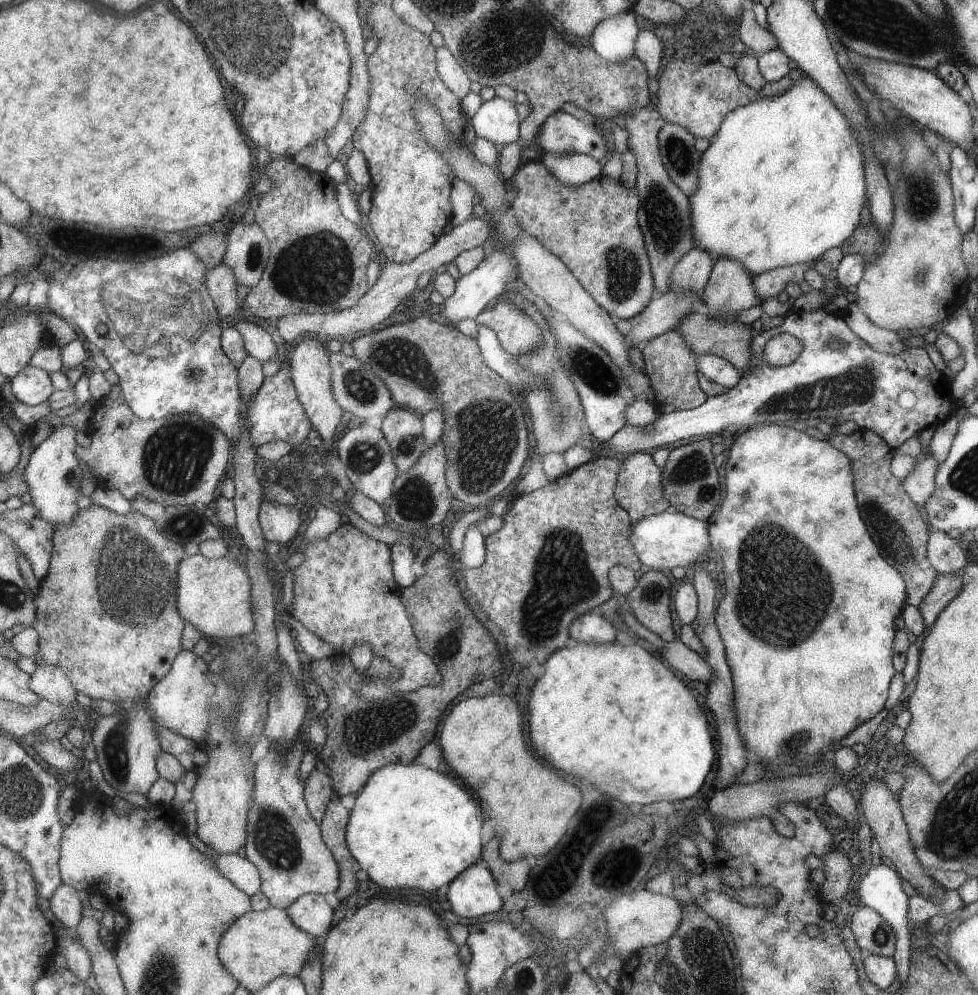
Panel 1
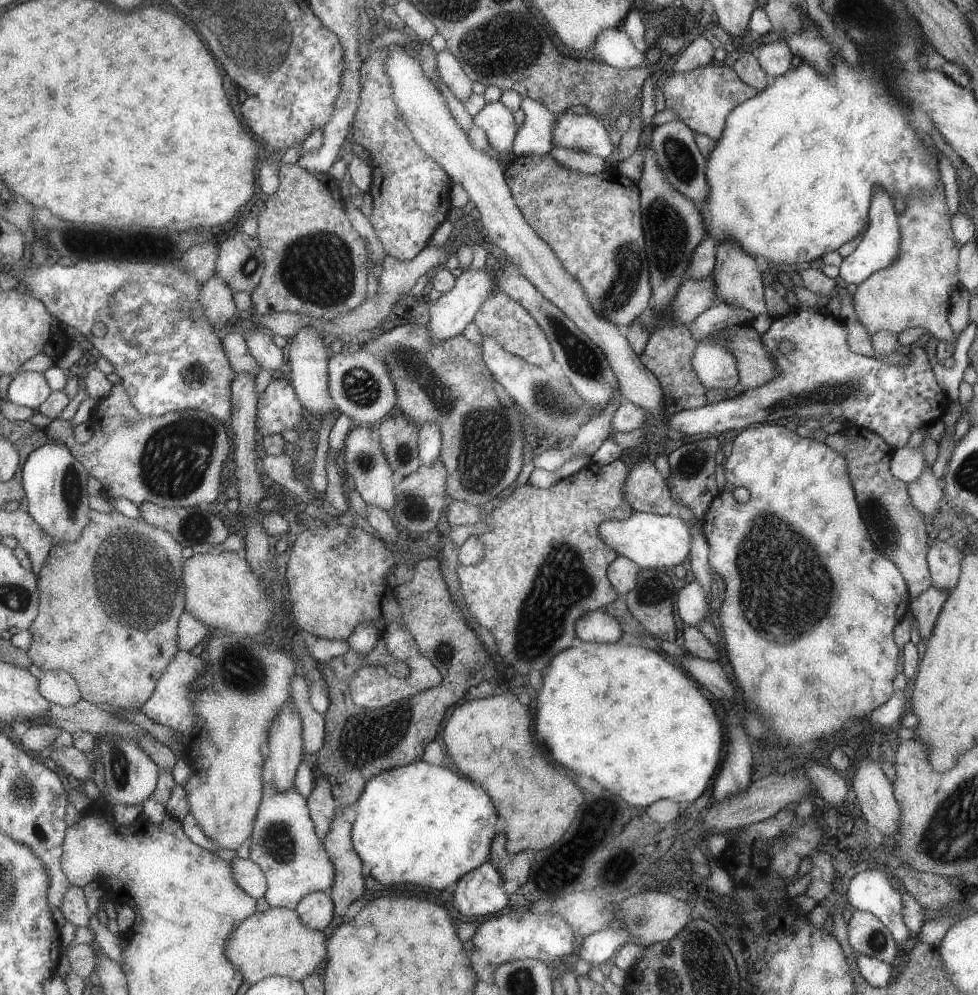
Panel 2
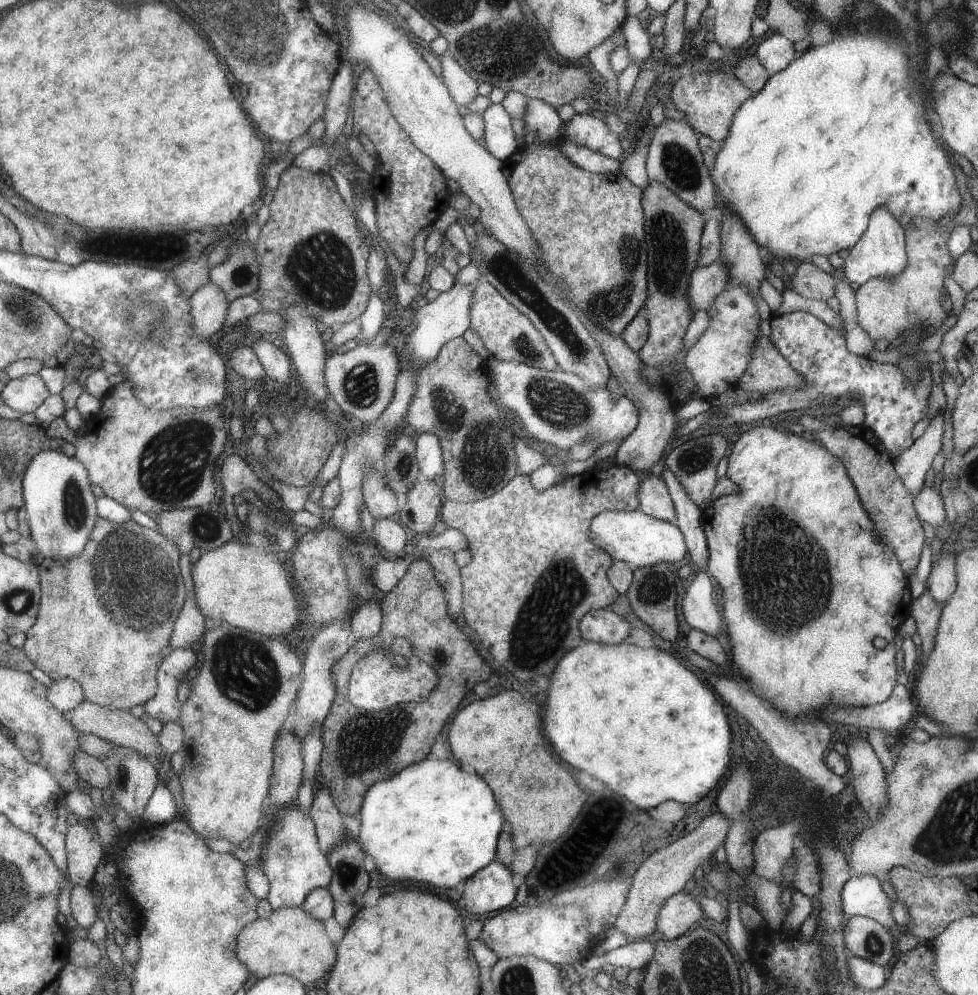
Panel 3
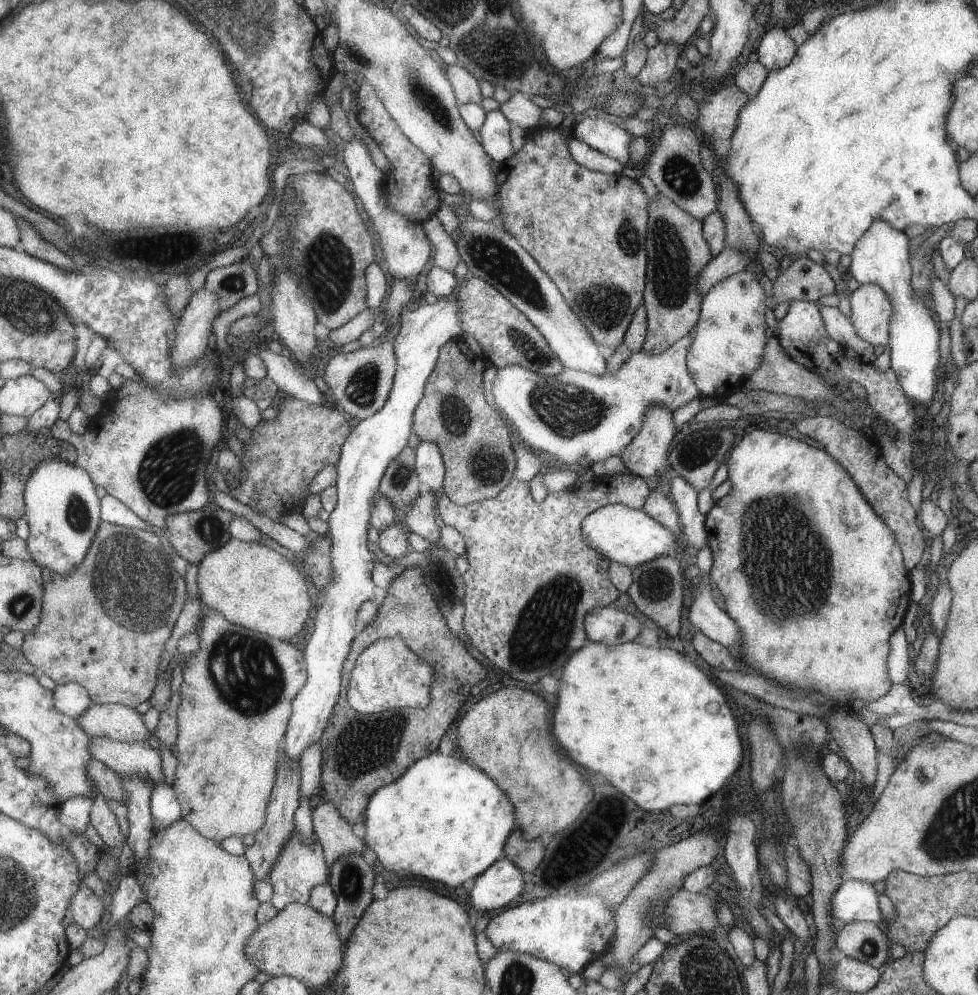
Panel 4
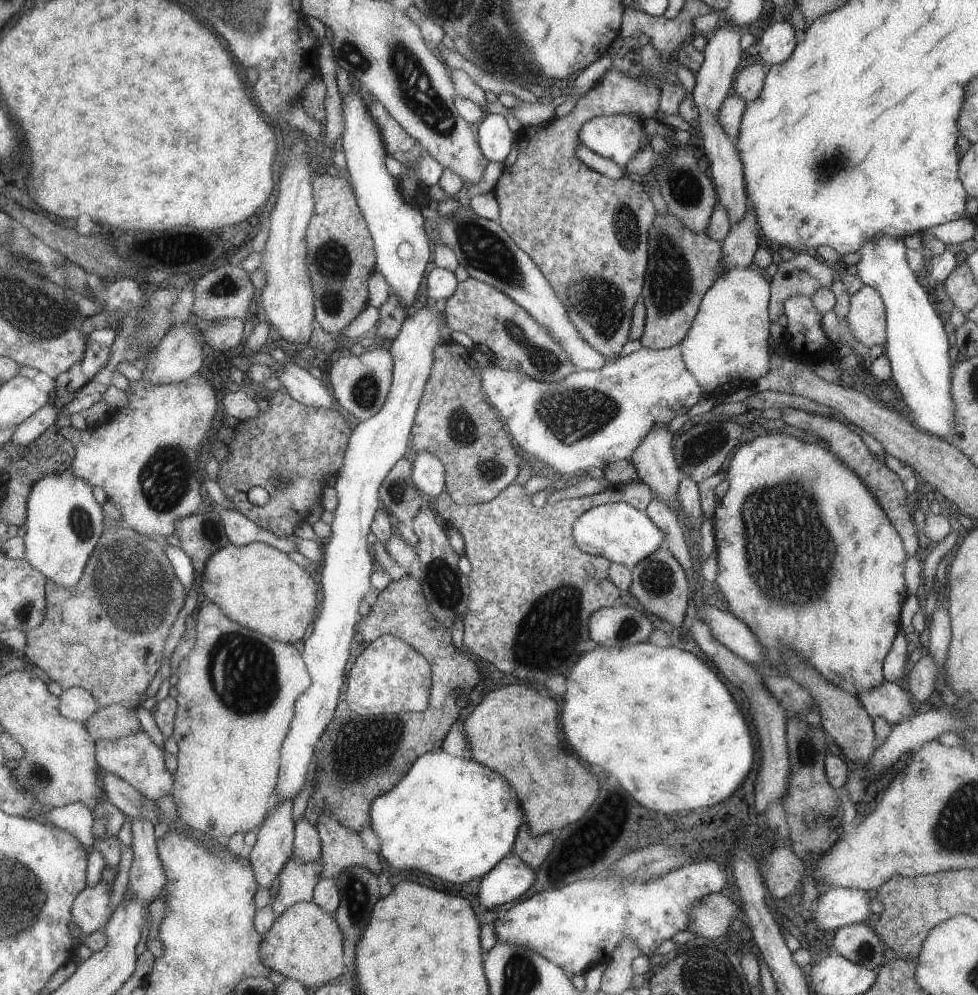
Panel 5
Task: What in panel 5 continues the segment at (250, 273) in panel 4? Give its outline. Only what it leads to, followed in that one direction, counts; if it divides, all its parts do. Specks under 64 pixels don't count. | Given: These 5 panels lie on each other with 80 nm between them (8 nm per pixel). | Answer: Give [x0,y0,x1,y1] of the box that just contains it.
[190,264,254,322]

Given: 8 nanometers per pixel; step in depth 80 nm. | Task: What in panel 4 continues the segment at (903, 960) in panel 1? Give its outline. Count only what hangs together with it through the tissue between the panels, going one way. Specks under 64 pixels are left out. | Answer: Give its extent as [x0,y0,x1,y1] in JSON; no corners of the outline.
[831,880,881,924]

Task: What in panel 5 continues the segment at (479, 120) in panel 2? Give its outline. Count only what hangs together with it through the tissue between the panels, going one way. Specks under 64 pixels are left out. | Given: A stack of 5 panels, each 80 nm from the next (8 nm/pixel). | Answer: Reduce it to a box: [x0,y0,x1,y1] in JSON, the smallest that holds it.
[477,113,511,162]

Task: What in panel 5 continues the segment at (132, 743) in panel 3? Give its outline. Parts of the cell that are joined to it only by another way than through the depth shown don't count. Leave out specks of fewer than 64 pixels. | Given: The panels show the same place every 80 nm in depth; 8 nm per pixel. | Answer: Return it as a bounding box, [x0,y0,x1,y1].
[86,703,142,742]

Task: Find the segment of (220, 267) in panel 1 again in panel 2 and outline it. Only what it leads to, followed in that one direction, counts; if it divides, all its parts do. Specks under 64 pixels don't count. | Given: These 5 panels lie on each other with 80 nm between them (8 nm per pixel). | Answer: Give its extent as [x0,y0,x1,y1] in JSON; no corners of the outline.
[197,274,235,330]

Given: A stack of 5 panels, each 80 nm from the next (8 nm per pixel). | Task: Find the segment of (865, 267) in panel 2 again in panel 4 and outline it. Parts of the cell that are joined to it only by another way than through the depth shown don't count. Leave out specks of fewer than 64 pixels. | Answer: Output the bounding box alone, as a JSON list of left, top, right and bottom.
[848,219,941,409]

